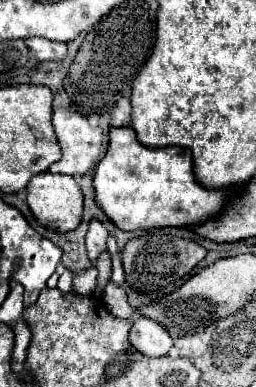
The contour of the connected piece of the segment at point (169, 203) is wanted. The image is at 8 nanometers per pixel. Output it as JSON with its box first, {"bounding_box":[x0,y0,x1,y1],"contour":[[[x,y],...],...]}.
{"bounding_box":[95,127,231,231],"contour":[[[111,127],[105,157],[95,165],[95,203],[123,231],[183,227],[217,217],[231,189],[205,189],[193,177],[191,151],[185,147],[151,149],[137,141],[131,127]]]}

